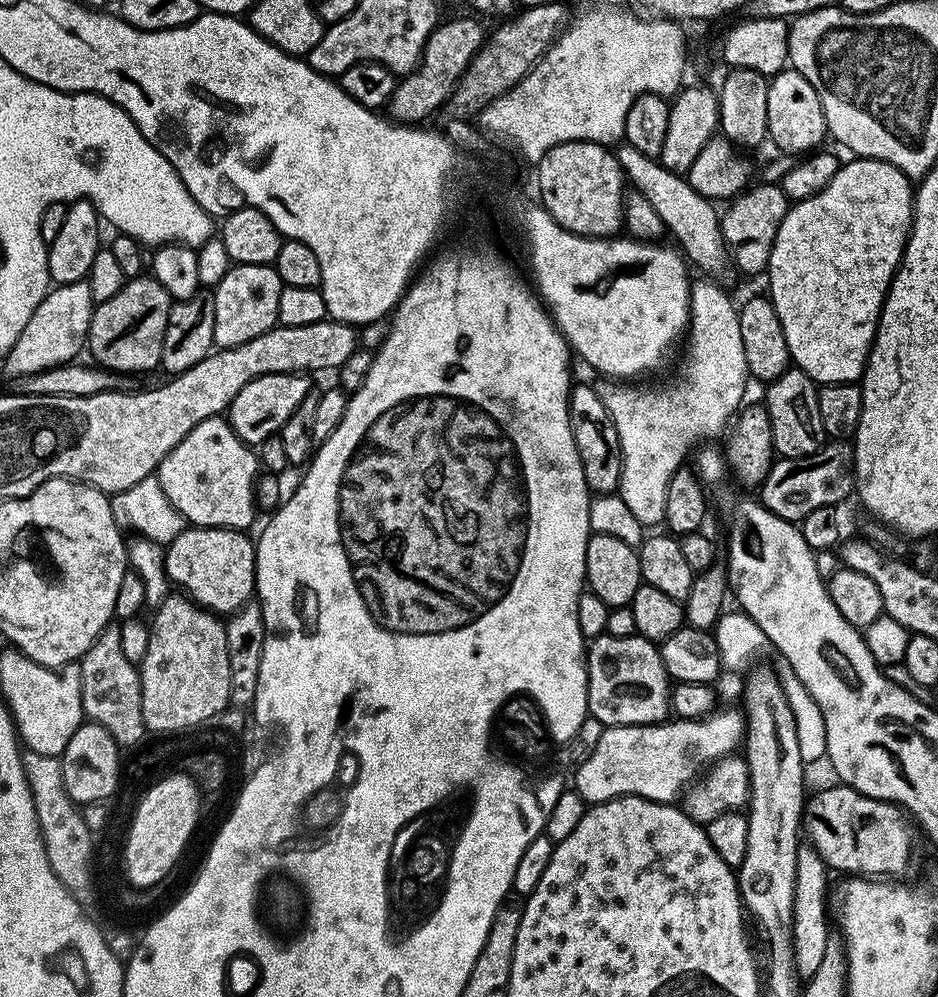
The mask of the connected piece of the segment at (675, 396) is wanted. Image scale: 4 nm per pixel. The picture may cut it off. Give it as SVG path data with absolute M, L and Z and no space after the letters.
M693 279L688 289L688 349L684 352L684 376L678 377L676 384L662 390L643 388L640 382L604 382L598 388L602 402L614 422L614 430L618 430L622 454L622 478L618 495L630 506L631 513L643 526L664 524L666 486L670 486L670 478L685 463L684 455L694 444L711 441L708 440L711 436L718 435L720 431L723 433L729 427L730 421L745 403L744 387L750 384L737 301L728 297L722 285L712 281L715 279L700 279L704 280Z

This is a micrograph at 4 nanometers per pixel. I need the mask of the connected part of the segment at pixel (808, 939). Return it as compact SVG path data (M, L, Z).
M804 846L796 853L794 866L794 914L792 915L792 949L796 971L807 978L815 974L818 966L822 966L822 958L826 954L826 946L830 939L828 918L830 912L826 906L830 904L830 869L826 861L811 846Z

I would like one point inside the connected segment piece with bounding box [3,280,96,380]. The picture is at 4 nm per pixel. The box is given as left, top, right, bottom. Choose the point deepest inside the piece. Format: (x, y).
(57, 331)

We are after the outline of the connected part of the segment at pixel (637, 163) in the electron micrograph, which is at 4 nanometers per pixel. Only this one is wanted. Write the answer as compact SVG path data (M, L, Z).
M627 142L621 143L615 153L627 183L635 191L646 194L646 202L650 202L658 218L662 218L667 235L677 240L675 243L685 261L693 269L701 268L704 274L716 274L712 272L720 272L724 267L727 269L730 264L728 246L720 233L720 216L712 209L715 208L713 201L695 192L681 173L666 170L659 159L642 154L642 150L634 150L634 146Z

